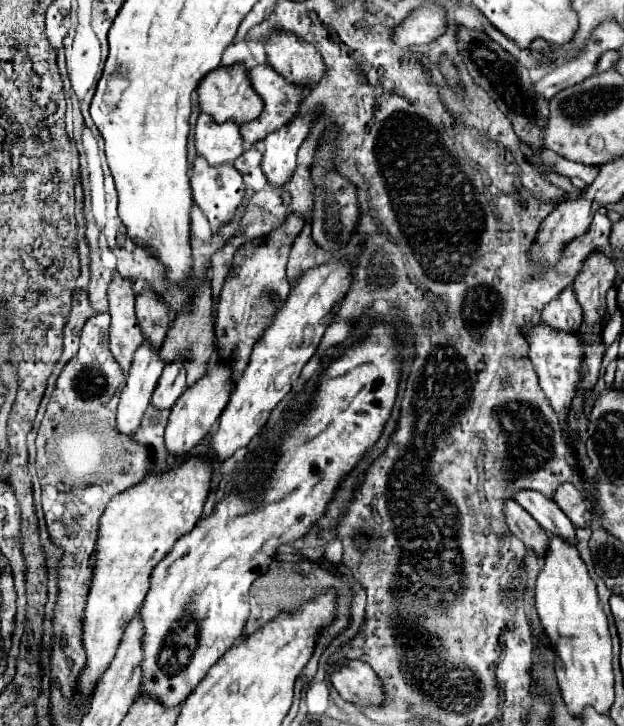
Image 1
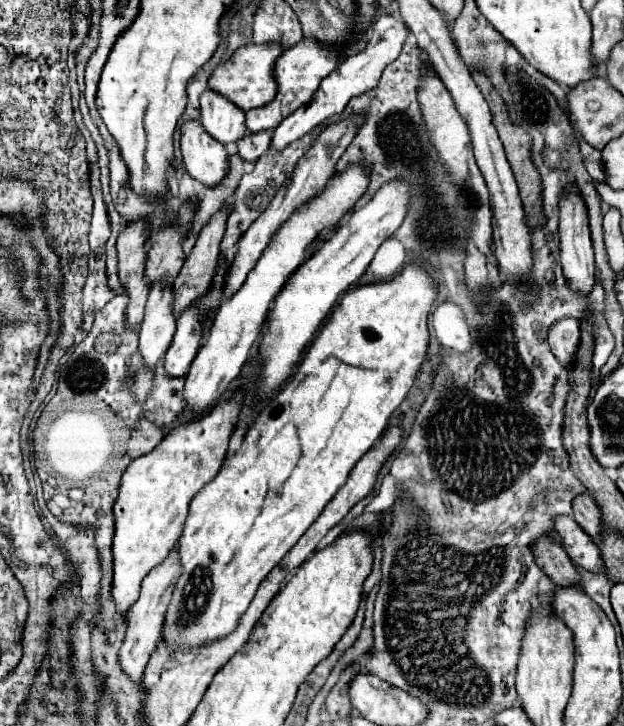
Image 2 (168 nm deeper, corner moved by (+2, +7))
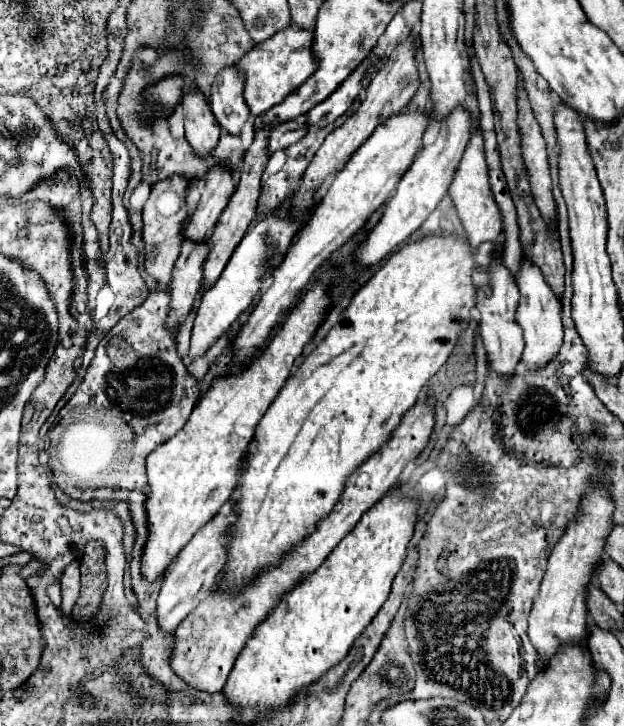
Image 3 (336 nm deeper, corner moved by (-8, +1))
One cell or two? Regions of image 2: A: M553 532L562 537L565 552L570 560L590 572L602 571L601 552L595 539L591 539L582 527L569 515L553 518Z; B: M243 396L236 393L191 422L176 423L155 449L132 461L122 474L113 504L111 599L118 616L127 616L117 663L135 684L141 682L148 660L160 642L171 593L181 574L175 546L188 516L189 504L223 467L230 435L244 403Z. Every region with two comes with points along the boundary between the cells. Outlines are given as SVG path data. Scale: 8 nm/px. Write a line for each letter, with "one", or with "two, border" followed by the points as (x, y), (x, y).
A: one
B: two, border (174, 548), (141, 581), (137, 598), (126, 613), (127, 615)

